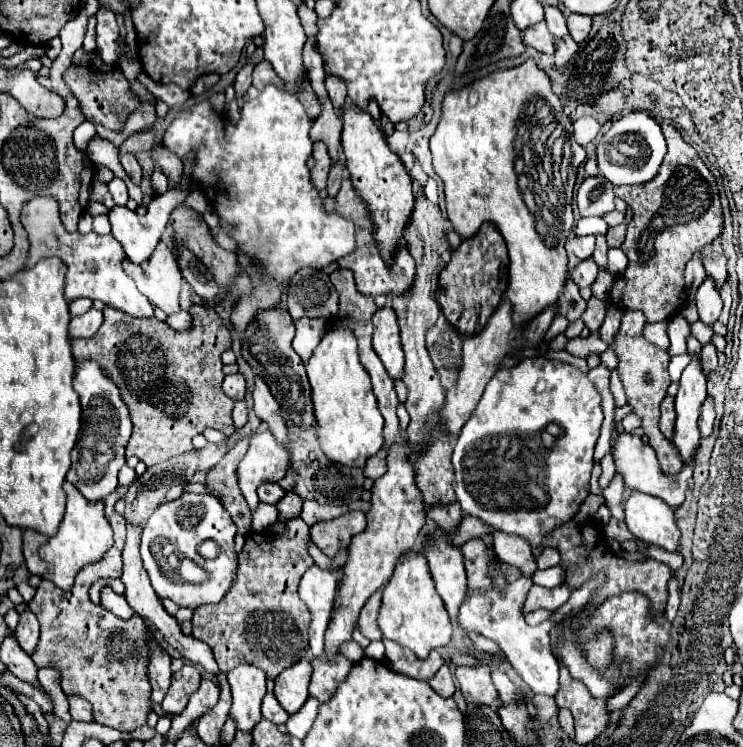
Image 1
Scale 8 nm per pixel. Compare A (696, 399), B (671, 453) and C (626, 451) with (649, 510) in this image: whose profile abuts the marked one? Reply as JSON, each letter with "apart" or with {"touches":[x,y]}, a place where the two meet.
{"A":"apart","B":"apart","C":{"touches":[658,498]}}

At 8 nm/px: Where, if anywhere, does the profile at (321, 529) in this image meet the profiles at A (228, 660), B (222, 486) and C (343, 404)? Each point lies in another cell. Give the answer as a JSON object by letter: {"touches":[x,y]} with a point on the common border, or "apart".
{"A":{"touches":[309,533]},"B":"apart","C":"apart"}

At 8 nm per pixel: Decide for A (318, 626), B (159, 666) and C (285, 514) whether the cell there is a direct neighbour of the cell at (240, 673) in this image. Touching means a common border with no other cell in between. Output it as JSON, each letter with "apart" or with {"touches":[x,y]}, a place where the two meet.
{"A":"apart","B":"apart","C":"apart"}

